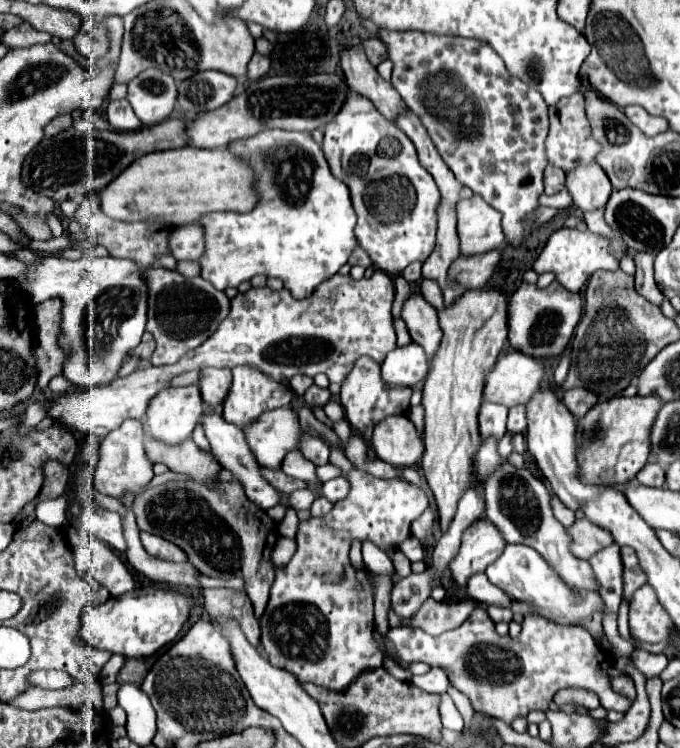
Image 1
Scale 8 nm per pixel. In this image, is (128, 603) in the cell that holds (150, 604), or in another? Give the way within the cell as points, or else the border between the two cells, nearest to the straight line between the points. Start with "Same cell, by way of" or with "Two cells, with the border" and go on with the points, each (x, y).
Same cell, by way of (139, 606)

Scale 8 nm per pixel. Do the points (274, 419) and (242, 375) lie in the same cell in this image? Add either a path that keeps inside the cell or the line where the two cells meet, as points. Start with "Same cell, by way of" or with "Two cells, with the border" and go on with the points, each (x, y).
Two cells, with the border (242, 429), (253, 423), (255, 418), (258, 418), (263, 412), (290, 406)

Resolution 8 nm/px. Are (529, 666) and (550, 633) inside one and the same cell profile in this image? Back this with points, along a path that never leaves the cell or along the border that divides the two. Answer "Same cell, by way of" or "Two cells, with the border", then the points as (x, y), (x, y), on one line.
Same cell, by way of (541, 648)

